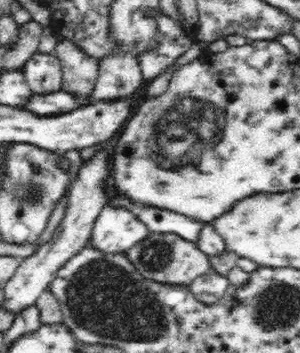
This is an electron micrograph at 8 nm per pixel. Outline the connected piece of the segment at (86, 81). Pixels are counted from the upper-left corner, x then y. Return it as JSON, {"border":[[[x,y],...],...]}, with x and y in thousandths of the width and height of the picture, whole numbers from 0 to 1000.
{"border":[[[200,110],[177,150],[207,187],[207,229],[200,249],[260,278],[280,297],[307,297],[330,283],[310,280],[303,266],[323,238],[330,178],[303,164],[257,127],[227,110]]]}

